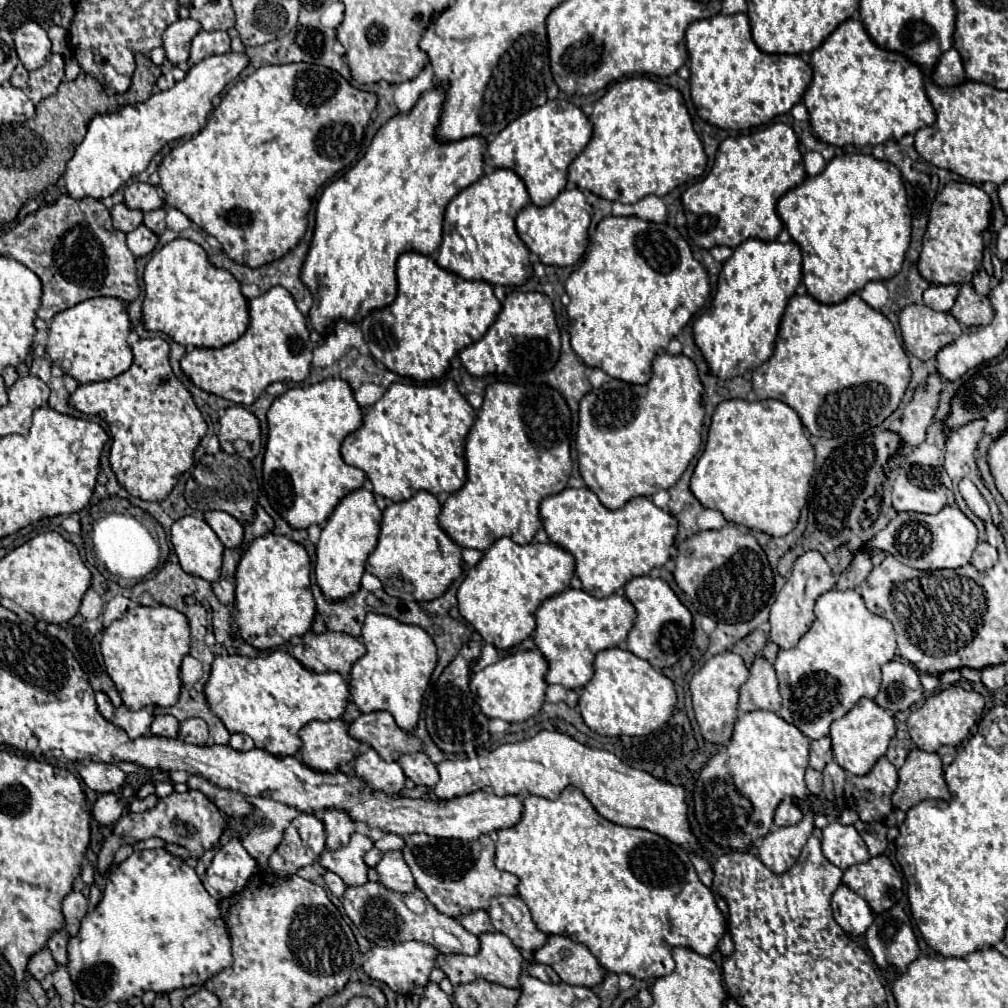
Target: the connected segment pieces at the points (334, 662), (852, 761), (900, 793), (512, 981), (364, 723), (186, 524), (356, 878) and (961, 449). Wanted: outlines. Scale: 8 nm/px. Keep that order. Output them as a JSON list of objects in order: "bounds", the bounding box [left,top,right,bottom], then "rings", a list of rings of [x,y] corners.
[{"bounds":[292,631,366,677],"rings":[[[308,631],[300,645],[292,647],[292,655],[312,673],[340,673],[348,677],[352,665],[366,653],[364,645],[344,633],[314,635]]]},{"bounds":[830,699,896,775],"rings":[[[860,699],[844,717],[836,719],[836,723],[832,723],[830,727],[834,759],[844,771],[852,775],[866,775],[874,767],[874,763],[886,753],[888,743],[894,735],[896,735],[894,717],[888,715],[874,701]]]},{"bounds":[892,749,950,811],"rings":[[[912,749],[906,763],[898,771],[900,783],[892,795],[892,803],[900,811],[922,803],[924,799],[948,799],[950,791],[944,781],[942,761],[936,753]]]},{"bounds":[434,931,524,989],"rings":[[[496,931],[484,933],[478,939],[480,939],[480,951],[476,955],[460,955],[460,953],[444,955],[444,953],[440,953],[436,957],[434,965],[446,973],[446,977],[450,979],[452,985],[470,983],[474,979],[486,979],[488,983],[498,983],[498,985],[504,985],[504,987],[518,989],[520,985],[516,983],[516,979],[522,971],[522,961],[524,961],[522,953],[512,945],[512,941],[506,935],[496,933]]]},{"bounds":[350,711,420,761],"rings":[[[374,711],[360,715],[350,723],[350,737],[370,745],[384,761],[394,761],[402,753],[420,749],[420,741],[414,735],[400,731],[388,711]]]},{"bounds":[172,515,224,581],"rings":[[[194,515],[182,517],[172,525],[172,545],[186,573],[216,581],[220,577],[224,545],[210,525]]]},{"bounds":[318,833,374,885],"rings":[[[354,833],[350,837],[350,843],[336,849],[336,851],[324,851],[318,859],[318,863],[326,869],[326,871],[332,871],[336,873],[346,885],[364,885],[368,879],[366,879],[366,873],[368,873],[368,867],[362,859],[362,855],[372,847],[374,843],[360,835],[360,833]]]},{"bounds":[944,419,1002,539],"rings":[[[976,419],[976,421],[972,421],[972,423],[966,423],[966,425],[958,427],[958,429],[952,429],[950,435],[948,435],[948,439],[946,439],[946,465],[944,465],[946,473],[948,473],[950,479],[952,479],[952,491],[954,491],[954,495],[956,495],[956,505],[960,507],[960,511],[962,511],[970,521],[974,521],[974,525],[976,525],[978,531],[980,531],[980,539],[986,539],[984,523],[982,523],[982,521],[968,509],[968,505],[964,503],[964,499],[962,499],[962,495],[960,495],[960,491],[958,491],[958,483],[960,483],[960,479],[964,479],[964,477],[968,477],[970,481],[974,481],[974,485],[980,489],[982,497],[984,497],[986,503],[990,505],[990,513],[992,513],[994,525],[1000,525],[1002,515],[1000,515],[1000,511],[998,511],[998,507],[996,507],[990,491],[988,491],[988,489],[984,487],[984,483],[976,477],[974,467],[972,467],[972,465],[976,465],[976,463],[974,463],[974,451],[976,451],[978,441],[982,439],[984,425],[986,425],[986,419]]]}]

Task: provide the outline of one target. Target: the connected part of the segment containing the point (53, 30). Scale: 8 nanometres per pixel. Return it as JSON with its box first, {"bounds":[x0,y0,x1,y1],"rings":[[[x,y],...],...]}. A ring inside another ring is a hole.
{"bounds":[48,25,68,53],"rings":[[[52,25],[48,31],[48,37],[52,41],[52,53],[62,53],[68,45],[68,31],[60,25]]]}

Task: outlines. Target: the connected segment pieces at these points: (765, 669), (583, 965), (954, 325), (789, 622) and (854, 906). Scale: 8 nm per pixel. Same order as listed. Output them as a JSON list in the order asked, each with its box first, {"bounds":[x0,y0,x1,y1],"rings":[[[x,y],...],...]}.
[{"bounds":[738,659,782,713],"rings":[[[756,659],[750,667],[748,681],[740,687],[738,709],[742,713],[752,711],[772,711],[778,713],[782,707],[782,697],[778,693],[778,679],[774,667],[764,661]]]},{"bounds":[534,935,606,987],"rings":[[[550,935],[548,941],[534,951],[534,961],[540,965],[550,965],[568,985],[592,987],[600,983],[606,973],[588,947],[562,935]]]},{"bounds":[900,305,962,361],"rings":[[[926,305],[904,307],[900,313],[900,331],[906,351],[922,361],[934,359],[942,347],[962,335],[960,323],[950,313],[938,313]]]},{"bounds":[768,551,836,651],"rings":[[[806,551],[802,557],[798,557],[786,585],[782,587],[782,591],[776,597],[776,603],[770,607],[770,619],[768,619],[770,635],[768,635],[768,639],[772,643],[776,643],[782,651],[794,649],[796,643],[808,633],[808,629],[814,621],[814,613],[812,613],[814,601],[822,593],[834,589],[834,585],[836,585],[836,579],[834,579],[828,563],[824,561],[824,557],[818,551]]]},{"bounds":[832,885,874,937],"rings":[[[840,885],[832,897],[832,911],[834,911],[836,923],[852,937],[864,935],[874,921],[874,915],[868,903],[844,885]]]}]

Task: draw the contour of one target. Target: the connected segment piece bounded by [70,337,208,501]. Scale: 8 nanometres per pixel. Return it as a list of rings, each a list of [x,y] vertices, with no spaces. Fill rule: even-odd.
[[[160,337],[140,339],[134,347],[134,361],[122,375],[80,385],[70,395],[70,405],[86,415],[98,415],[112,433],[110,467],[118,483],[134,497],[162,501],[168,497],[180,475],[190,469],[194,449],[206,435],[208,425],[188,389],[178,381],[168,363],[168,343]]]

